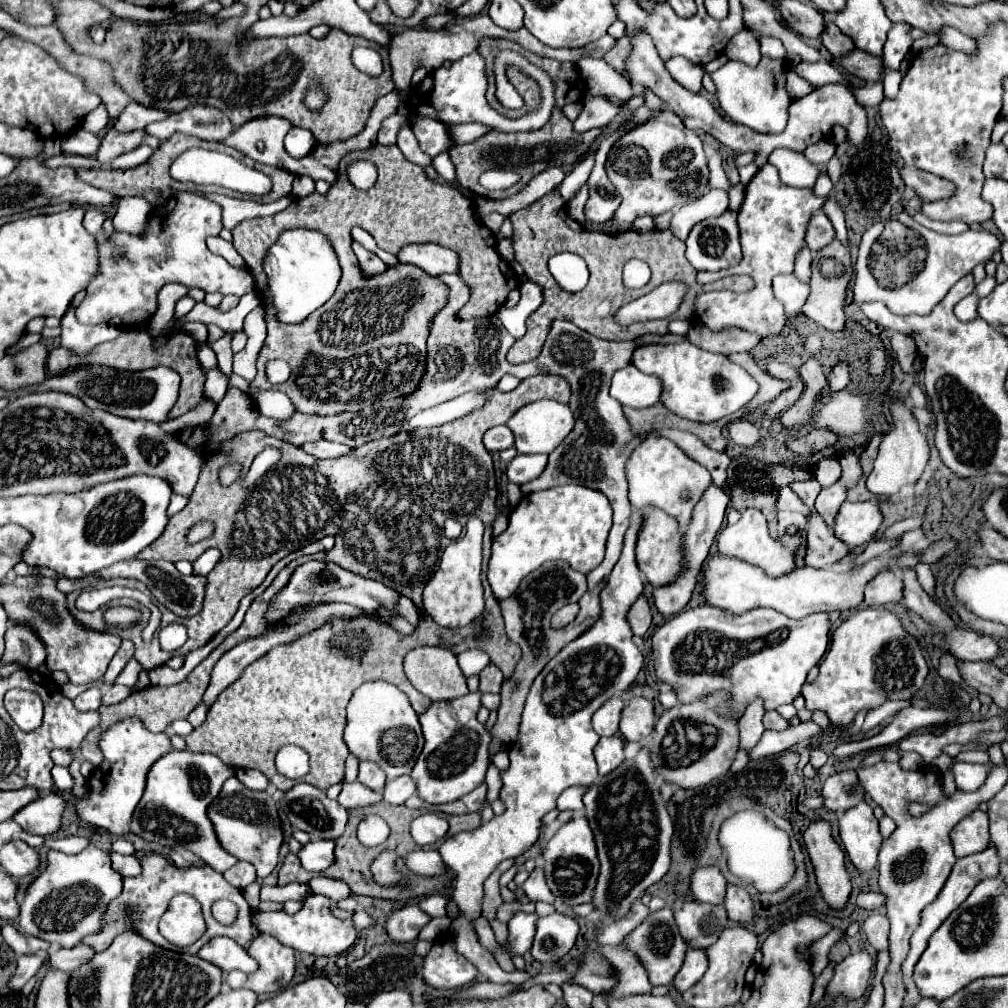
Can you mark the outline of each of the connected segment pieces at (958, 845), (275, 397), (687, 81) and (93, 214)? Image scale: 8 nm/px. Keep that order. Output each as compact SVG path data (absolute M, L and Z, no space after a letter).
M982 809L972 811L952 829L952 847L956 857L984 851L990 843L988 837L988 813Z
M260 391L256 395L258 401L258 411L266 417L278 419L278 421L286 421L294 415L294 407L290 403L290 399L284 393L276 393L276 391Z
M672 57L666 63L666 69L670 71L670 75L682 85L688 87L692 93L698 93L702 87L702 67L696 67L692 61L688 61L686 57Z
M88 209L86 217L84 217L84 227L92 233L98 235L102 231L102 223L104 223L104 213L100 209Z

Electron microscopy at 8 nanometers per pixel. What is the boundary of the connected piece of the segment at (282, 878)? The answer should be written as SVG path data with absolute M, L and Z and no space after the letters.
M289 853L284 859L284 865L280 869L280 875L278 875L278 885L288 885L292 881L296 883L308 883L312 877L316 877L320 873L310 873L302 867L297 855Z

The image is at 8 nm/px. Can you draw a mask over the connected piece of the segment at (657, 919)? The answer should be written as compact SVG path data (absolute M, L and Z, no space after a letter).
M662 907L660 911L654 911L648 915L648 919L644 919L622 943L624 949L632 951L640 963L644 965L648 979L652 985L670 985L674 975L680 971L682 963L684 963L684 955L688 945L684 943L684 939L678 933L678 925L672 917L672 909L670 907Z

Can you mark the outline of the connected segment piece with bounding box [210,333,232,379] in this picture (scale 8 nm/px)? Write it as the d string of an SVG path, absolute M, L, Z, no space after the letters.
M226 333L222 339L210 343L210 347L214 349L214 353L218 357L218 369L226 375L226 379L230 379L230 375L232 375L232 349L230 349L230 339L232 339L232 335Z

